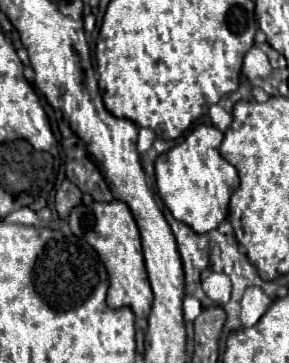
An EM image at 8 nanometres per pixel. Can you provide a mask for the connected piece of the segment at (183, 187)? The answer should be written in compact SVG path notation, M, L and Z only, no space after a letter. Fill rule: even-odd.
M202 123L182 143L156 159L156 185L162 201L178 221L190 225L196 233L208 233L228 217L228 201L240 185L238 171L218 151L222 137L220 129Z

